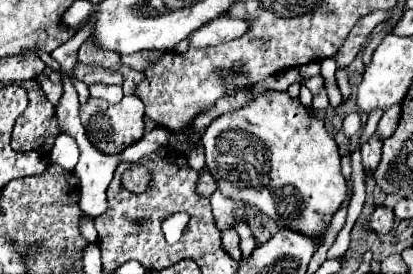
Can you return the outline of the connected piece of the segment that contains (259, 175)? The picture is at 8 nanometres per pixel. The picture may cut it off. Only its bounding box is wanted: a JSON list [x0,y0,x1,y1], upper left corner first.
[201,92,349,246]

